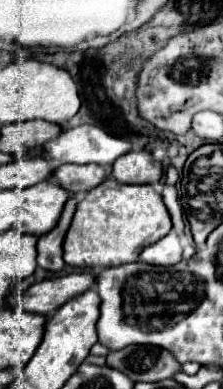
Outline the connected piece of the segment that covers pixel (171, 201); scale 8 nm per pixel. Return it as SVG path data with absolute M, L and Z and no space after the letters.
M164 184L164 190L162 190L162 196L164 196L164 204L172 216L172 224L178 232L182 232L184 224L182 224L182 208L180 208L180 201L177 189L170 184Z

